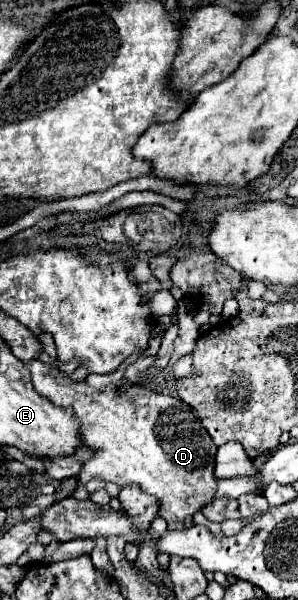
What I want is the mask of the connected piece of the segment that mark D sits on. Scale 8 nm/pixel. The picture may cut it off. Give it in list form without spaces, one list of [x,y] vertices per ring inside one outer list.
[[[42,361],[26,365],[40,395],[58,407],[74,407],[76,417],[82,421],[84,445],[96,449],[96,455],[84,463],[78,475],[82,485],[94,477],[106,483],[112,481],[118,487],[136,485],[156,497],[160,505],[156,515],[168,523],[168,529],[188,529],[194,525],[192,517],[210,505],[216,493],[214,457],[218,447],[190,405],[178,397],[128,383],[128,379],[96,389],[86,381],[72,381],[66,373]]]

